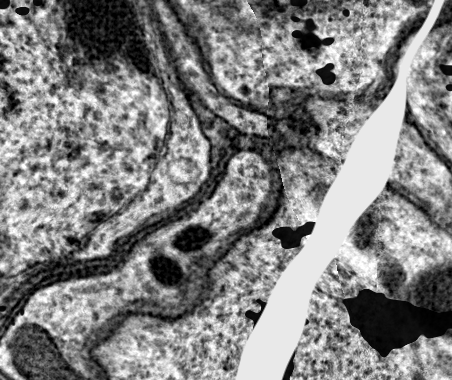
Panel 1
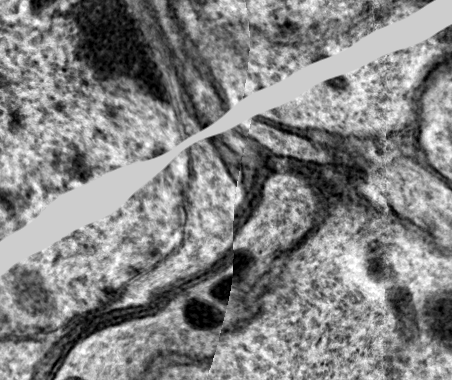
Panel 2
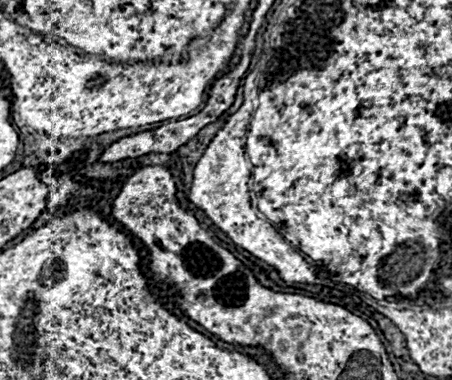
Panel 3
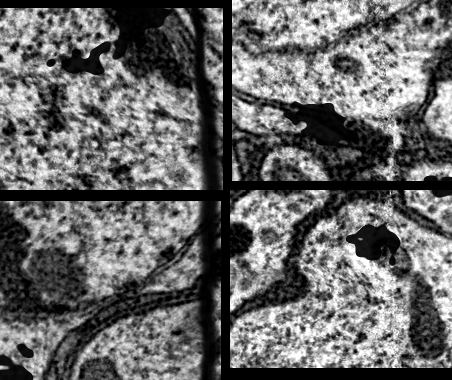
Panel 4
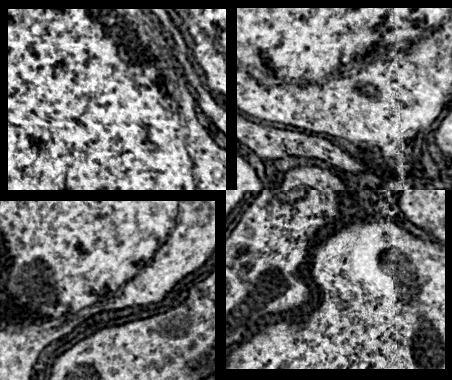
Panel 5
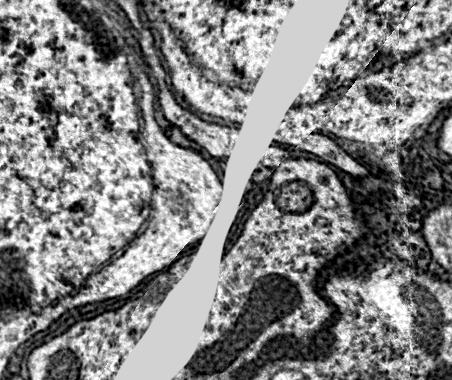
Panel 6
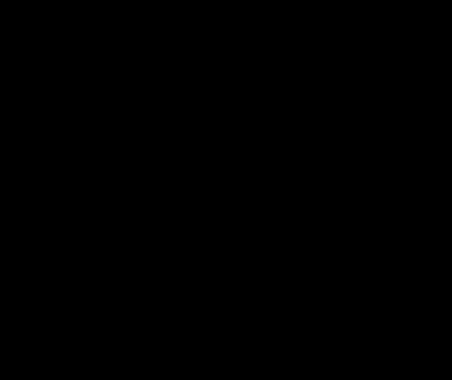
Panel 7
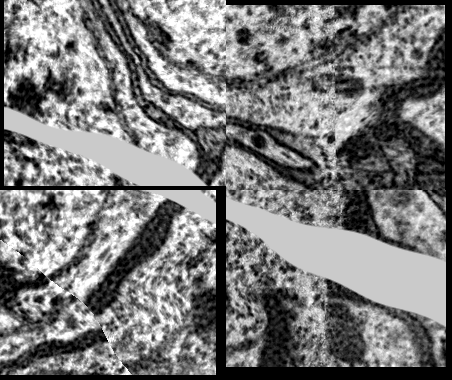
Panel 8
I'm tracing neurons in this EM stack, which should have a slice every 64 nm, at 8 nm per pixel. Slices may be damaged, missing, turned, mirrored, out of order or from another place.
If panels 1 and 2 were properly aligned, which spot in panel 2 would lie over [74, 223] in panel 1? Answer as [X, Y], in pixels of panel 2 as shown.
[109, 275]

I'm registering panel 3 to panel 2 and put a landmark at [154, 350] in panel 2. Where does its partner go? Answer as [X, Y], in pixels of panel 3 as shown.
[276, 331]

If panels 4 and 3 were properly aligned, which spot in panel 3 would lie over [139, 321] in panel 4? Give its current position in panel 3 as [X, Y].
[322, 312]

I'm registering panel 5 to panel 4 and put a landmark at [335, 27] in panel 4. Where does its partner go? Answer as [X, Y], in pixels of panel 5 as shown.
[348, 50]

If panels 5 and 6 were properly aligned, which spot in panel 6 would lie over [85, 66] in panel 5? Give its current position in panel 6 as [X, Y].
[52, 55]

